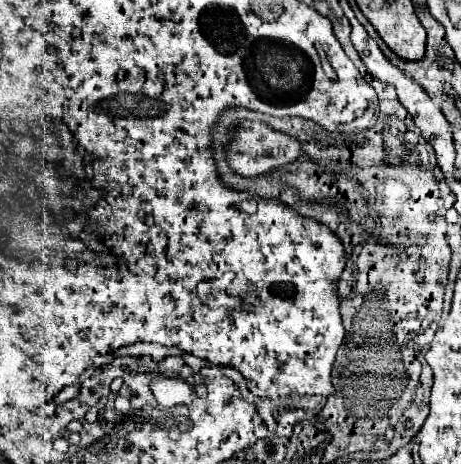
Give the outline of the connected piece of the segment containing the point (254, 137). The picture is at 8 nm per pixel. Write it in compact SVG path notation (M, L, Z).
M243 121L239 125L239 129L233 133L231 143L227 147L227 157L229 157L231 169L241 175L269 173L281 165L293 163L299 155L301 155L301 143L297 139L287 137L283 133L277 133L259 121Z

